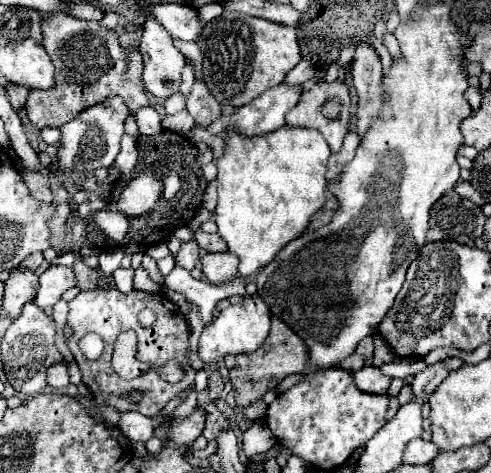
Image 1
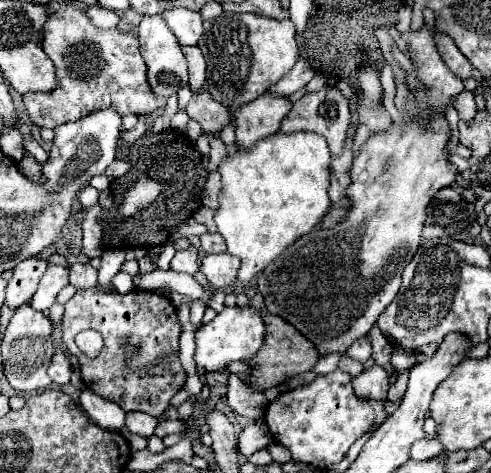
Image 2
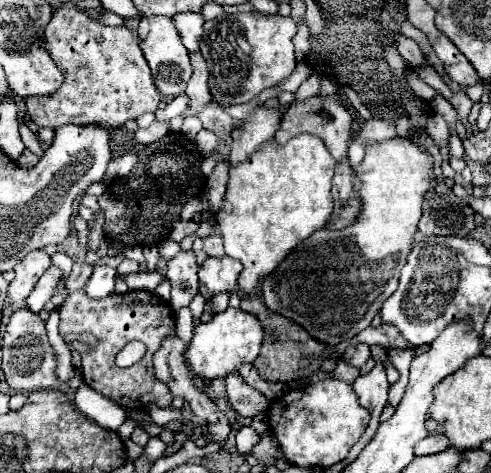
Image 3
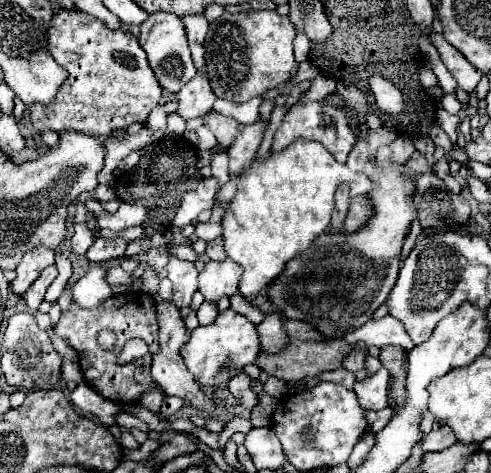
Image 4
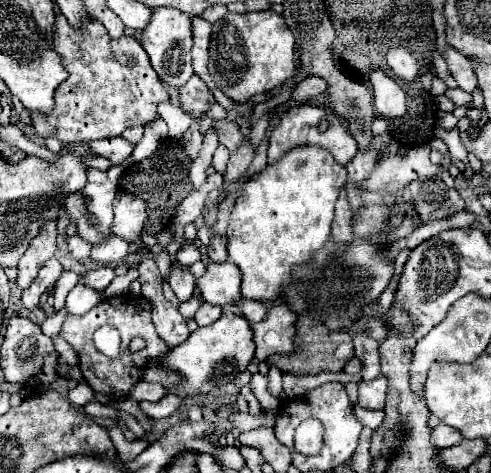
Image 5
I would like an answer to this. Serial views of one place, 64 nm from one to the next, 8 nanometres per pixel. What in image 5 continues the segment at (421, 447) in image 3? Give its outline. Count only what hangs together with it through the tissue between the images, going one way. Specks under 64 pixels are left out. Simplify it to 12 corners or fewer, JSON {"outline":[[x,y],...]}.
{"outline":[[446,424],[432,430],[432,446],[436,450],[460,442],[460,432]]}

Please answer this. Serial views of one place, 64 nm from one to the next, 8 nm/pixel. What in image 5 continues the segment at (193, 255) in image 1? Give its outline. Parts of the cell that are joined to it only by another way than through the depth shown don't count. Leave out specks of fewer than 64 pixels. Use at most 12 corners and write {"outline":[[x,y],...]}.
{"outline":[[172,264],[168,282],[180,302],[192,296],[194,274]]}

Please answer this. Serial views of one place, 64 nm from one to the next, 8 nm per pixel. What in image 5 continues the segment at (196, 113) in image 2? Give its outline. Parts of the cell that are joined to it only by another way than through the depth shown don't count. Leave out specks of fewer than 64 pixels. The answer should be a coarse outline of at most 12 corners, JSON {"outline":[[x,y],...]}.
{"outline":[[214,120],[218,142],[236,150],[242,132],[236,122]]}

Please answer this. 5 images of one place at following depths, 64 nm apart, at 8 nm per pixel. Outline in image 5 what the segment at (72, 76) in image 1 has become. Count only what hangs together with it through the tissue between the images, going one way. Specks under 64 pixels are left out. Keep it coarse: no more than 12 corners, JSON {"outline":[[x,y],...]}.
{"outline":[[54,22],[68,80],[38,136],[120,136],[168,92],[134,36]]}

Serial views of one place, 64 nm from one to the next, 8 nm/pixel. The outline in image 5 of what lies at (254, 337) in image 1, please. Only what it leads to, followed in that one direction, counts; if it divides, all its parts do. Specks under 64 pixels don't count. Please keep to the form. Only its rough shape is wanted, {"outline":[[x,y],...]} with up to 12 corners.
{"outline":[[222,312],[166,354],[186,400],[246,370],[256,346],[248,320]]}

